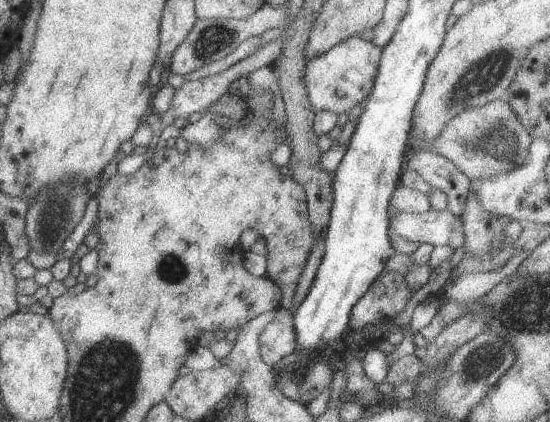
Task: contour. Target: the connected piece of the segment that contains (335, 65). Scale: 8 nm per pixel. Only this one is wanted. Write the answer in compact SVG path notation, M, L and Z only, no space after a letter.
M353 36L307 62L304 84L314 113L325 110L341 115L363 101L373 89L381 52L378 45Z

